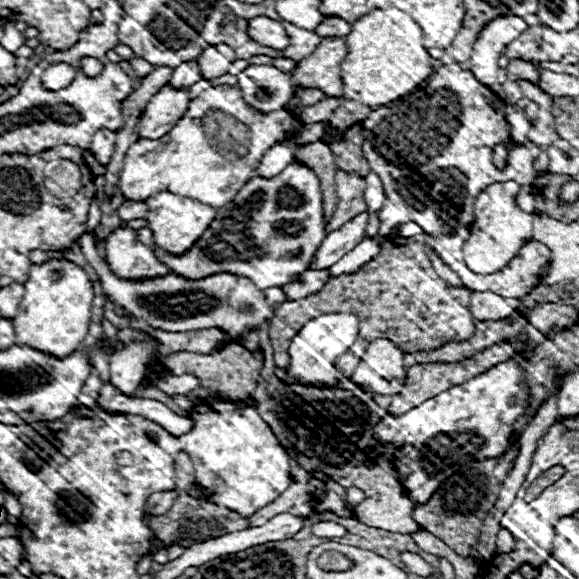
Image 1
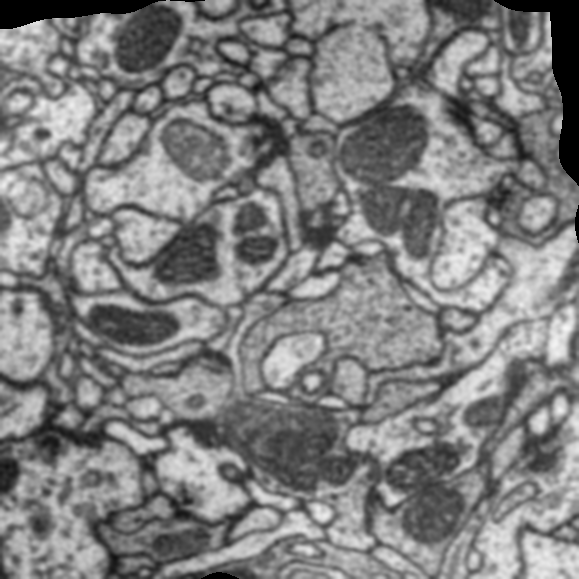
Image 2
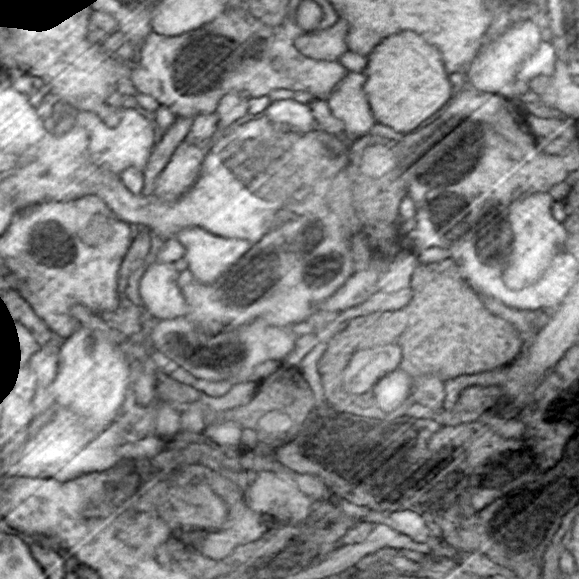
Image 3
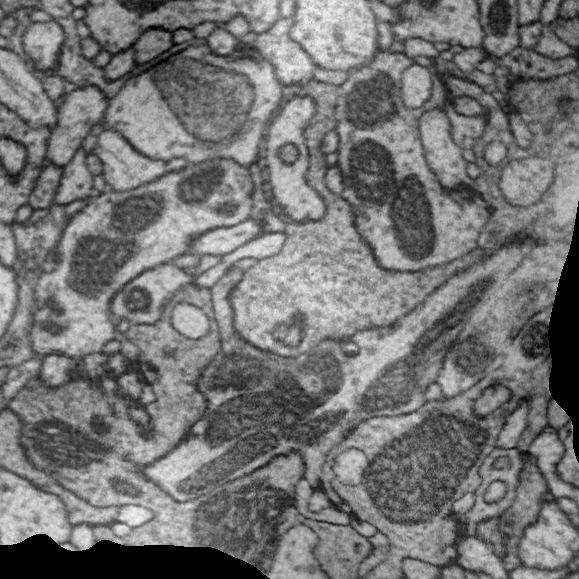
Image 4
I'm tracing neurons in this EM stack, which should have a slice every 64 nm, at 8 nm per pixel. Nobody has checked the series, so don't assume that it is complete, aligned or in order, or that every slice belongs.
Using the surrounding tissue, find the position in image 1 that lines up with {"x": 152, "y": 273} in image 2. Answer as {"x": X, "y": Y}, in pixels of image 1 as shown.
{"x": 185, "y": 255}

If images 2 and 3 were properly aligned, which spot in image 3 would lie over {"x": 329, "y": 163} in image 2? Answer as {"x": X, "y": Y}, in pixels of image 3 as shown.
{"x": 392, "y": 173}

